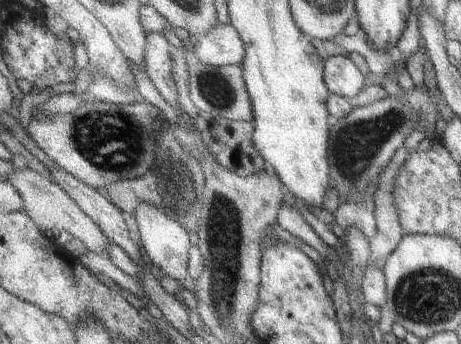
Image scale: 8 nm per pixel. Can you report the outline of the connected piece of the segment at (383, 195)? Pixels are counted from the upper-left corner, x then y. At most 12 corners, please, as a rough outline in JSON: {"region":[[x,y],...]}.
{"region":[[401,146],[380,173],[375,203],[377,232],[368,261],[383,269],[404,236],[393,185],[413,150]]}

